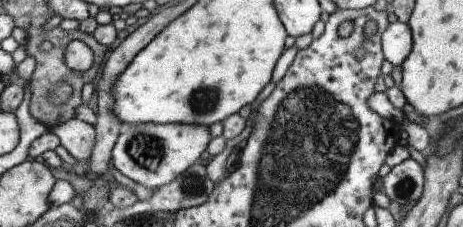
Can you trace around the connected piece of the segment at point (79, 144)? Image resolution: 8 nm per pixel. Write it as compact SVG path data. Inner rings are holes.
M72 117L48 130L58 137L60 145L74 160L88 160L95 138L92 125Z

